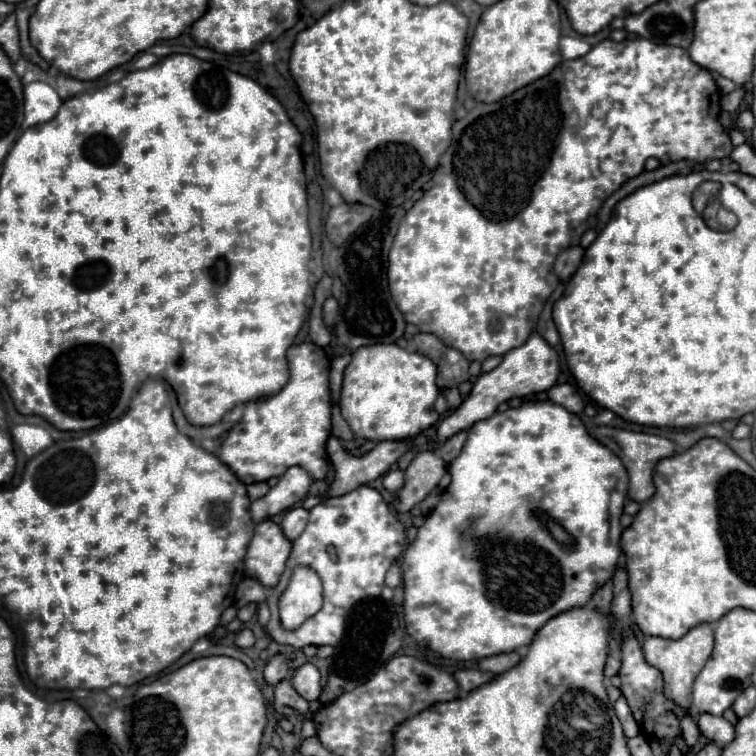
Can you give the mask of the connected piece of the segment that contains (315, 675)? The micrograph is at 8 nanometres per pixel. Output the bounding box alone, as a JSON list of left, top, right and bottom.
[292,663,322,701]

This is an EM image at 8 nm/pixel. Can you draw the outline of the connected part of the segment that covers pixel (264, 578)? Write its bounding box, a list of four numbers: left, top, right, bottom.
[246,519,292,587]

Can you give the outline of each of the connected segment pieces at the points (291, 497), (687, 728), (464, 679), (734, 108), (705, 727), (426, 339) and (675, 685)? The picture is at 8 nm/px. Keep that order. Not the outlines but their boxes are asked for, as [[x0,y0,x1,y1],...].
[[252,467,312,523],[682,717,698,747],[454,669,494,691],[722,87,746,113],[698,715,734,743],[414,333,468,387],[644,623,714,709]]

